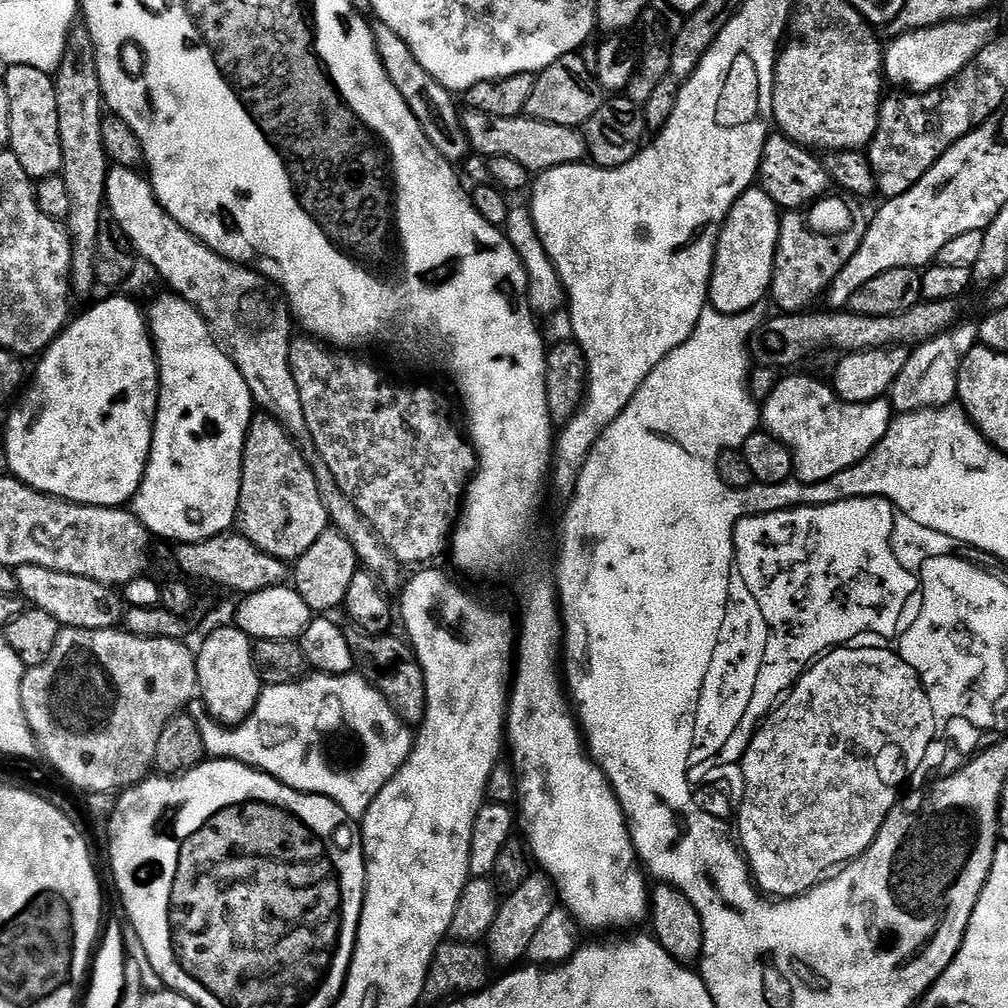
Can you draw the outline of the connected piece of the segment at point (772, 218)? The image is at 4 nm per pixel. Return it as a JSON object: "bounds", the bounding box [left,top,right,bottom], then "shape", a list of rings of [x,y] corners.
{"bounds":[708,186,781,316],"shape":[[[753,186],[734,202],[720,230],[716,243],[716,260],[712,263],[712,285],[708,287],[711,307],[727,316],[753,307],[754,302],[769,295],[772,286],[772,267],[780,237],[781,209],[764,189]]]}

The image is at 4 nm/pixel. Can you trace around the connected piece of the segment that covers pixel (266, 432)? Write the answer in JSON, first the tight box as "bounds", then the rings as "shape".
{"bounds":[236,414,330,562],"shape":[[[267,414],[253,415],[244,439],[236,524],[239,535],[285,562],[299,560],[330,526],[312,465],[286,429]]]}

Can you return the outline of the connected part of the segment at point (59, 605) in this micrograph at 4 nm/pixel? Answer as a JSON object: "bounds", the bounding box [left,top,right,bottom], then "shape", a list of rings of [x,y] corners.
{"bounds":[14,564,121,630],"shape":[[[33,564],[15,569],[14,575],[16,592],[23,596],[31,607],[46,610],[46,614],[50,614],[50,618],[54,618],[63,627],[102,630],[103,628],[116,628],[121,619],[121,593],[105,584],[98,584],[74,574],[46,570],[42,566]]]}

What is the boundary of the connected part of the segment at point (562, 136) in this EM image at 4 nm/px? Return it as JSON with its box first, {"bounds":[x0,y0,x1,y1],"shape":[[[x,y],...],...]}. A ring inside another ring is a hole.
{"bounds":[460,107,589,174],"shape":[[[465,107],[460,117],[469,149],[483,158],[510,158],[526,166],[530,174],[539,174],[567,164],[581,163],[589,155],[588,143],[580,128],[554,126],[554,122],[535,120],[527,114],[514,118],[493,118],[482,110]]]}

